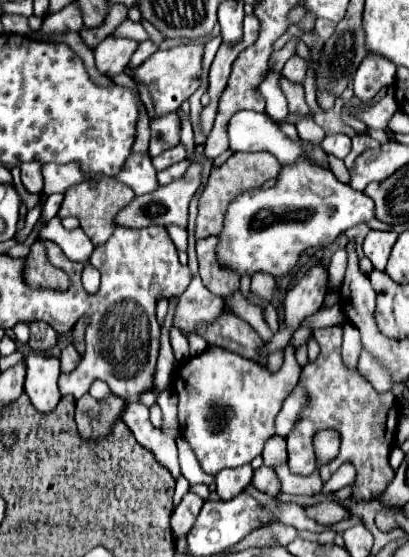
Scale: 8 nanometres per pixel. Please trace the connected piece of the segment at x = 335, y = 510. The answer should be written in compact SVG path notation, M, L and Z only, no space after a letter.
M323 500L323 502L317 502L317 504L305 506L303 510L309 518L313 518L315 522L325 524L325 526L333 526L333 524L349 518L347 510L339 502L333 502L333 500Z

